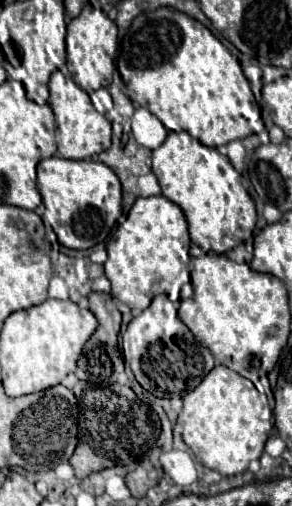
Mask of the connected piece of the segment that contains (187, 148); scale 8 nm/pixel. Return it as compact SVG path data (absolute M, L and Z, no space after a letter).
M169 132L167 140L153 150L151 164L163 196L183 208L189 236L203 252L225 254L251 238L257 222L255 204L241 184L241 174L217 148L203 146L187 132Z

